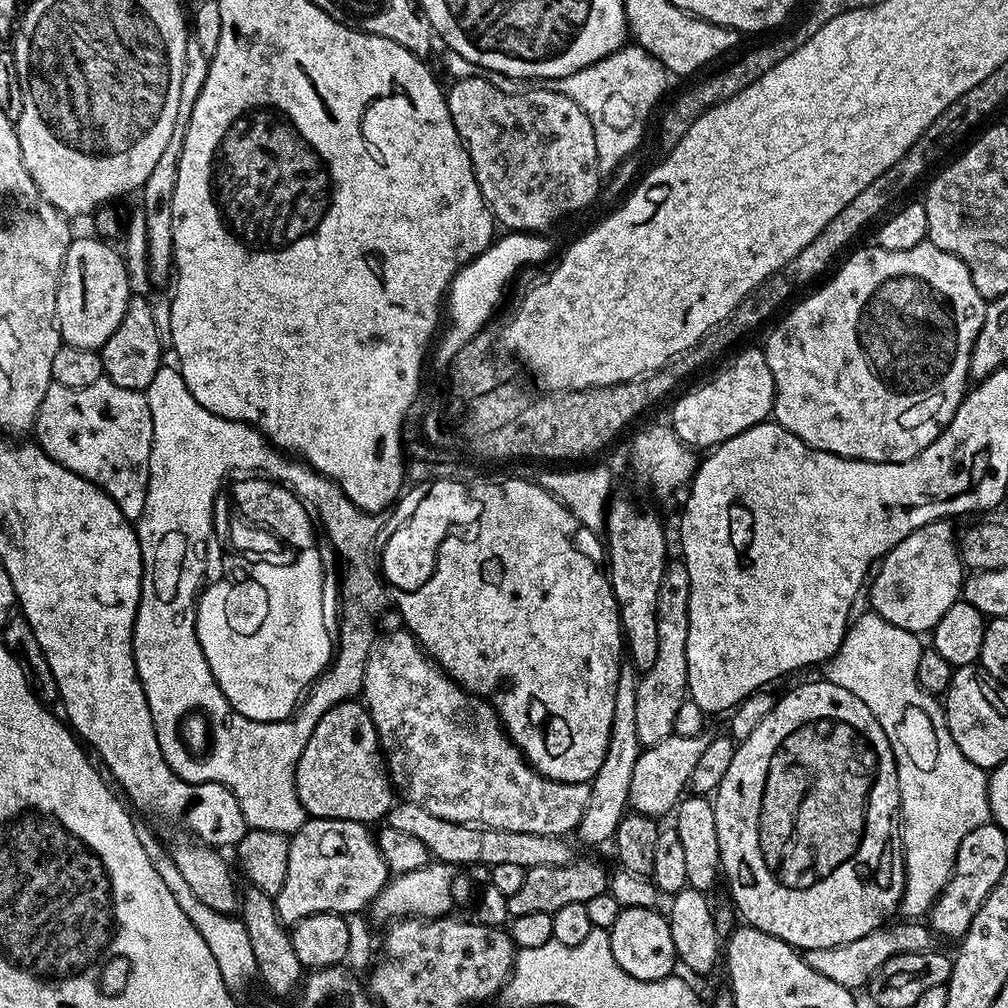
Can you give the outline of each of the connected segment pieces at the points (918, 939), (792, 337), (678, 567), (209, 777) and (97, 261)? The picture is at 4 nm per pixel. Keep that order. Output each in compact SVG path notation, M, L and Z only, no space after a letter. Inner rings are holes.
M889 923L883 928L876 928L870 934L856 939L855 942L846 942L842 946L809 948L803 953L804 961L814 970L818 970L822 978L830 978L830 982L838 982L838 986L849 990L863 989L868 979L890 958L911 952L927 952L933 947L934 933L927 923L904 923L908 924Z
M925 242L910 250L871 247L858 249L837 270L836 277L829 284L824 284L817 292L810 293L801 304L794 305L792 313L769 334L768 345L763 345L762 350L766 354L766 362L770 362L770 374L774 374L776 401L772 410L775 423L790 430L790 434L794 434L804 444L820 452L845 456L851 460L893 464L906 462L922 450L926 450L926 446L930 446L930 442L934 442L934 438L938 438L945 426L954 418L970 384L968 375L970 354L974 350L978 330L982 330L986 301L982 294L978 294L978 286L974 286L974 278L964 262L946 250L938 250L938 246Z
M682 560L669 561L663 574L661 589L658 590L658 657L652 667L640 677L636 698L636 730L643 747L652 747L658 742L673 735L676 714L688 698L689 666L686 658L686 639L689 637L689 598L690 574Z
M161 366L158 374L154 374L154 382L150 382L146 389L150 418L154 422L154 438L150 450L146 506L134 524L144 563L144 577L136 625L132 628L132 662L138 670L140 691L146 694L148 716L154 722L156 747L162 750L164 763L170 766L173 777L186 783L225 784L236 795L248 828L293 834L306 821L306 813L296 793L298 758L302 758L302 750L306 750L306 742L310 742L310 734L314 734L314 726L318 726L322 714L335 704L363 693L364 664L374 647L372 634L375 633L375 625L348 624L348 613L342 610L338 624L340 636L338 632L330 667L309 687L302 703L288 719L262 722L246 718L232 709L232 703L226 694L222 694L206 662L206 654L202 654L196 624L228 624L232 616L248 616L248 608L252 608L252 612L260 612L260 600L268 604L268 600L272 600L272 596L268 596L272 588L276 588L276 596L280 596L280 588L296 588L296 584L304 584L304 568L308 568L308 580L312 580L312 584L316 584L316 576L326 576L321 568L316 568L316 564L326 562L331 565L333 549L288 540L282 534L286 532L286 510L292 510L292 518L298 518L300 514L306 516L314 528L322 528L323 524L332 524L332 528L340 528L340 532L372 532L372 528L356 528L354 502L350 502L335 480L308 467L307 463L291 464L284 457L287 455L272 447L268 437L253 425L243 420L227 420L206 410L206 406L199 404L194 394L190 394L180 376L179 367L171 367ZM211 500L220 500L220 508L227 504L232 513L232 516L220 516L220 524L216 524L216 528L224 532L224 540L232 536L236 552L228 556L228 565L219 569L220 577L201 594L200 605L196 608L196 595L200 592L200 583L206 572L206 565L200 561L200 556L204 556L204 536L208 536ZM192 711L204 712L212 727L212 749L208 756L192 756L191 750L180 741L180 716Z
M77 235L72 245L66 250L64 268L58 273L60 285L58 294L54 298L54 323L60 328L59 339L70 346L99 349L118 330L122 322L122 314L126 314L128 297L130 295L127 266L124 257L119 251L111 248L109 241L104 238Z

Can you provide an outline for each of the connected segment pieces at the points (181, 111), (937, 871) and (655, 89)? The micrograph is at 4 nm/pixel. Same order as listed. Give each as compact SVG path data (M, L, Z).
M190 36L186 44L186 62L182 70L182 94L178 96L178 118L174 126L174 134L170 134L170 142L166 150L162 150L162 158L146 178L142 189L144 201L142 207L146 216L146 246L148 247L148 274L153 285L164 284L173 279L174 265L174 182L178 182L178 158L182 158L182 146L186 138L186 130L190 126L190 114L194 114L194 102L198 102L198 94L202 94L202 86L206 86L208 62L210 57L198 46L198 40Z
M871 610L865 612L865 616L858 617L859 615L857 615L851 621L848 631L844 633L844 640L840 643L840 648L832 655L831 660L823 665L822 671L824 672L822 672L822 676L823 679L830 681L834 686L842 686L842 690L850 690L850 694L854 694L854 698L862 698L862 702L866 702L866 706L870 706L870 714L874 714L874 718L878 718L878 726L882 726L882 730L888 735L888 741L896 759L896 773L898 774L898 786L900 787L900 819L902 821L902 839L904 842L904 898L902 901L902 912L908 915L905 917L920 918L923 917L920 916L923 912L925 915L931 909L932 903L935 902L936 897L939 896L941 890L946 886L948 879L952 877L952 867L956 861L958 846L962 846L962 838L966 838L966 834L970 834L970 830L989 823L988 776L985 769L974 766L974 762L970 762L970 758L966 758L962 754L962 750L958 750L958 746L948 729L941 701L937 697L931 696L926 690L922 690L922 686L918 682L918 658L922 647L921 637L915 632L907 632L890 622L886 622L886 618L882 618L877 612Z
M628 44L604 59L560 79L545 79L547 92L570 97L594 126L598 166L608 174L640 144L646 120L670 81L668 71L652 54L637 44Z

